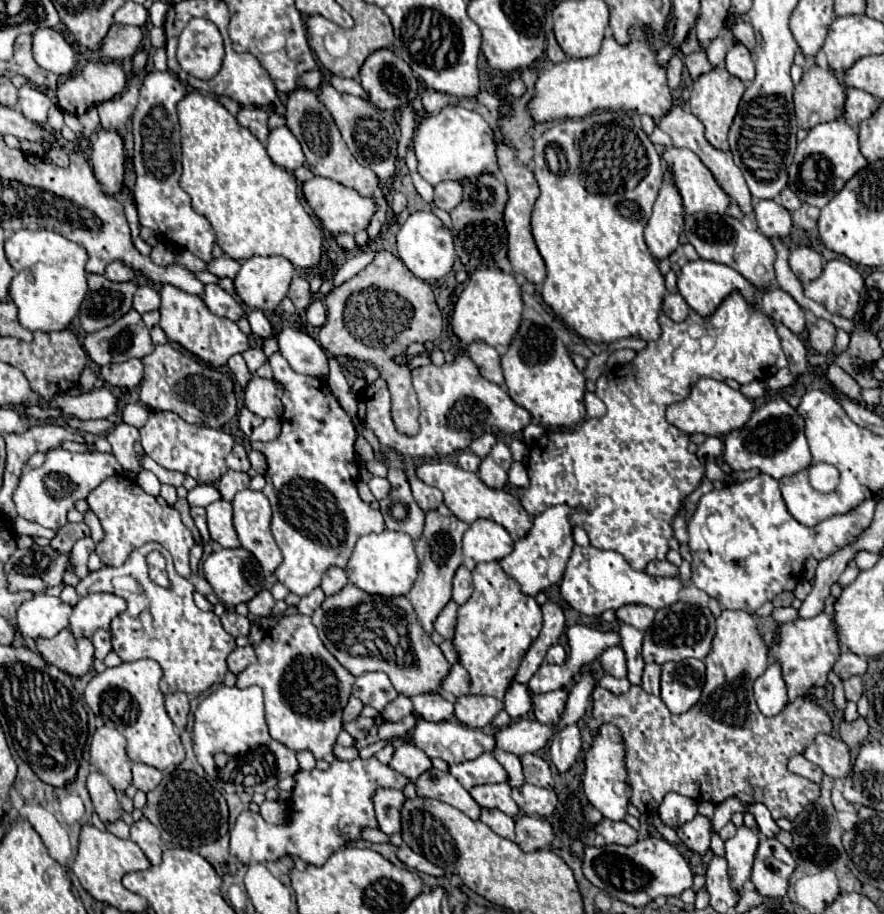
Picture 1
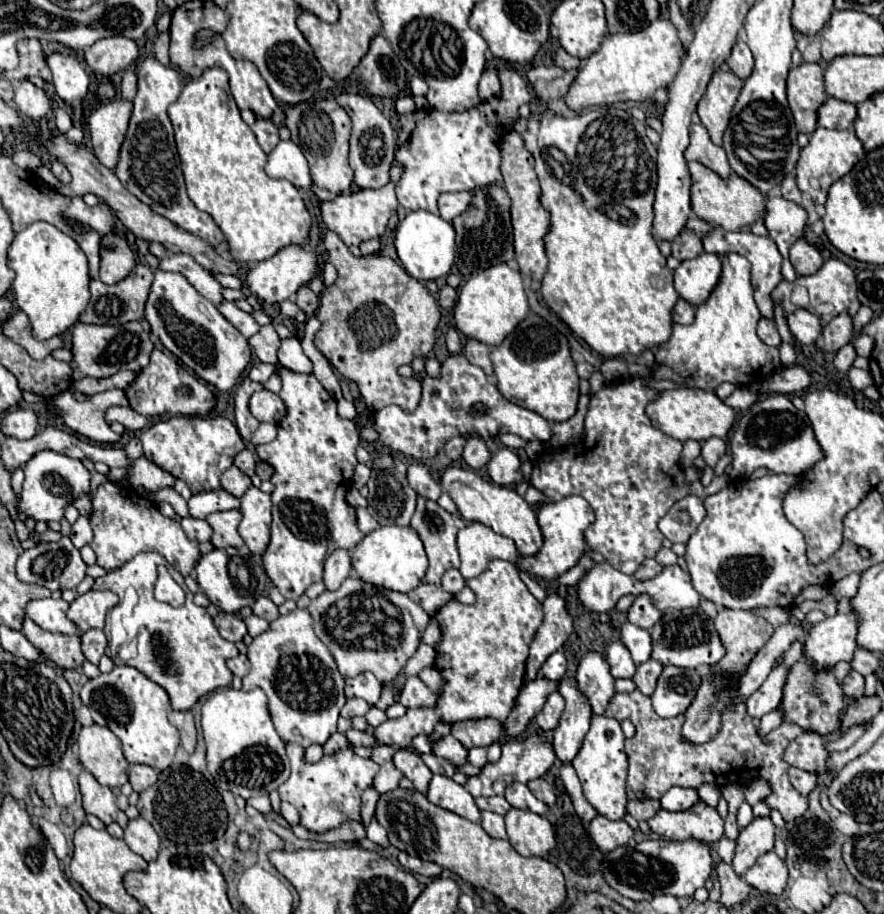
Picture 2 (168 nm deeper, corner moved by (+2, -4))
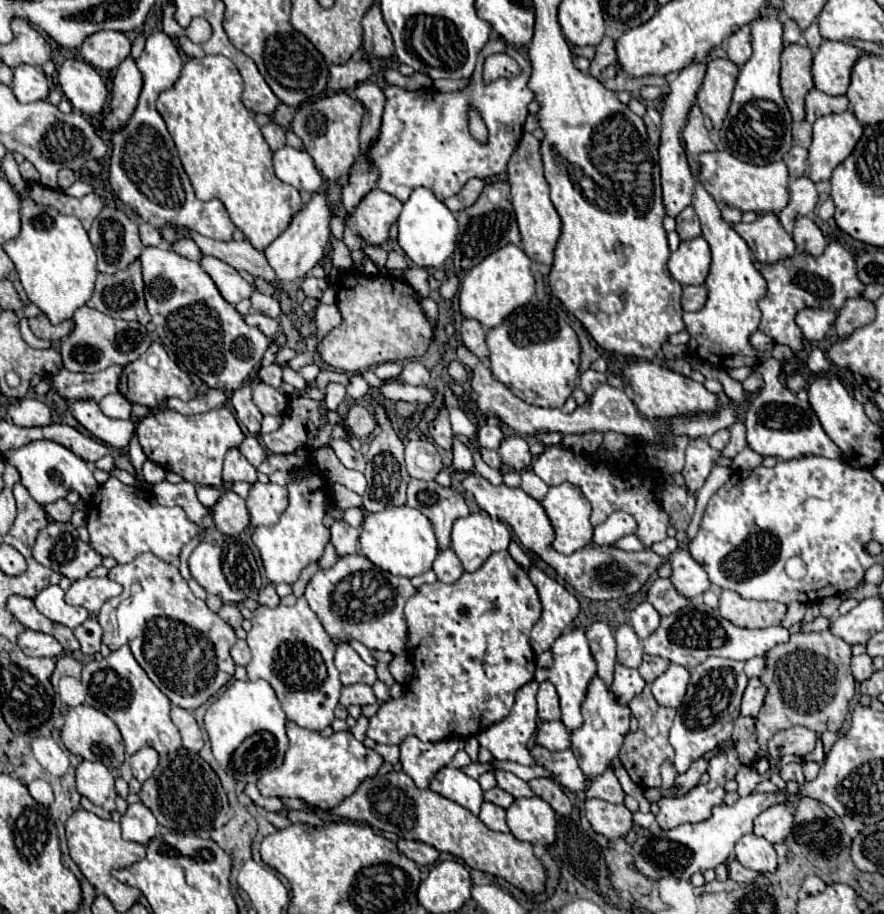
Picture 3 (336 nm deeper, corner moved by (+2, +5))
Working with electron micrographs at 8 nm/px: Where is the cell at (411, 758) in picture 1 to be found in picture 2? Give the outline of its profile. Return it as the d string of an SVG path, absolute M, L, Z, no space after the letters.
M396 750L394 766L416 786L418 792L426 794L426 788L428 788L428 782L432 778L432 772L416 754L412 754L408 750Z

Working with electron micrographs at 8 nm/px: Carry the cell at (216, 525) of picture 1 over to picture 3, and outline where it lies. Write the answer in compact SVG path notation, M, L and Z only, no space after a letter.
M224 491L214 505L214 525L224 535L240 535L250 525L246 501L234 491Z

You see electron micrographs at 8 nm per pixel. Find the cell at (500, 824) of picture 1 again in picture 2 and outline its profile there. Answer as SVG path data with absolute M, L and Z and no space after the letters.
M482 812L482 828L492 836L500 840L508 840L506 828L504 828L504 816L496 812Z

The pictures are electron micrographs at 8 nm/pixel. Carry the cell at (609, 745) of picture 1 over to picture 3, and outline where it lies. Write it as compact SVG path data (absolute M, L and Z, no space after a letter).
M594 675L594 679L586 689L586 697L582 701L584 723L572 733L572 751L574 755L578 755L578 763L590 781L602 775L610 767L610 761L618 755L622 741L628 733L630 715L632 715L630 707L622 705L614 695L614 691L598 675Z

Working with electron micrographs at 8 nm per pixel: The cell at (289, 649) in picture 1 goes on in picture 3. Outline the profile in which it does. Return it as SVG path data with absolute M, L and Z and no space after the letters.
M304 597L292 607L260 605L252 617L250 651L252 661L246 665L250 681L258 677L268 681L290 721L312 731L322 731L332 725L334 707L340 699L340 679L334 667L336 643L318 623L318 617Z

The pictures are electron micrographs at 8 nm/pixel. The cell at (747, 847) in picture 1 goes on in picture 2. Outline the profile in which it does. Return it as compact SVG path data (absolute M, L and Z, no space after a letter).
M754 818L746 828L740 830L732 858L732 868L738 876L742 876L750 866L754 866L764 852L772 850L774 834L776 828L770 818Z

